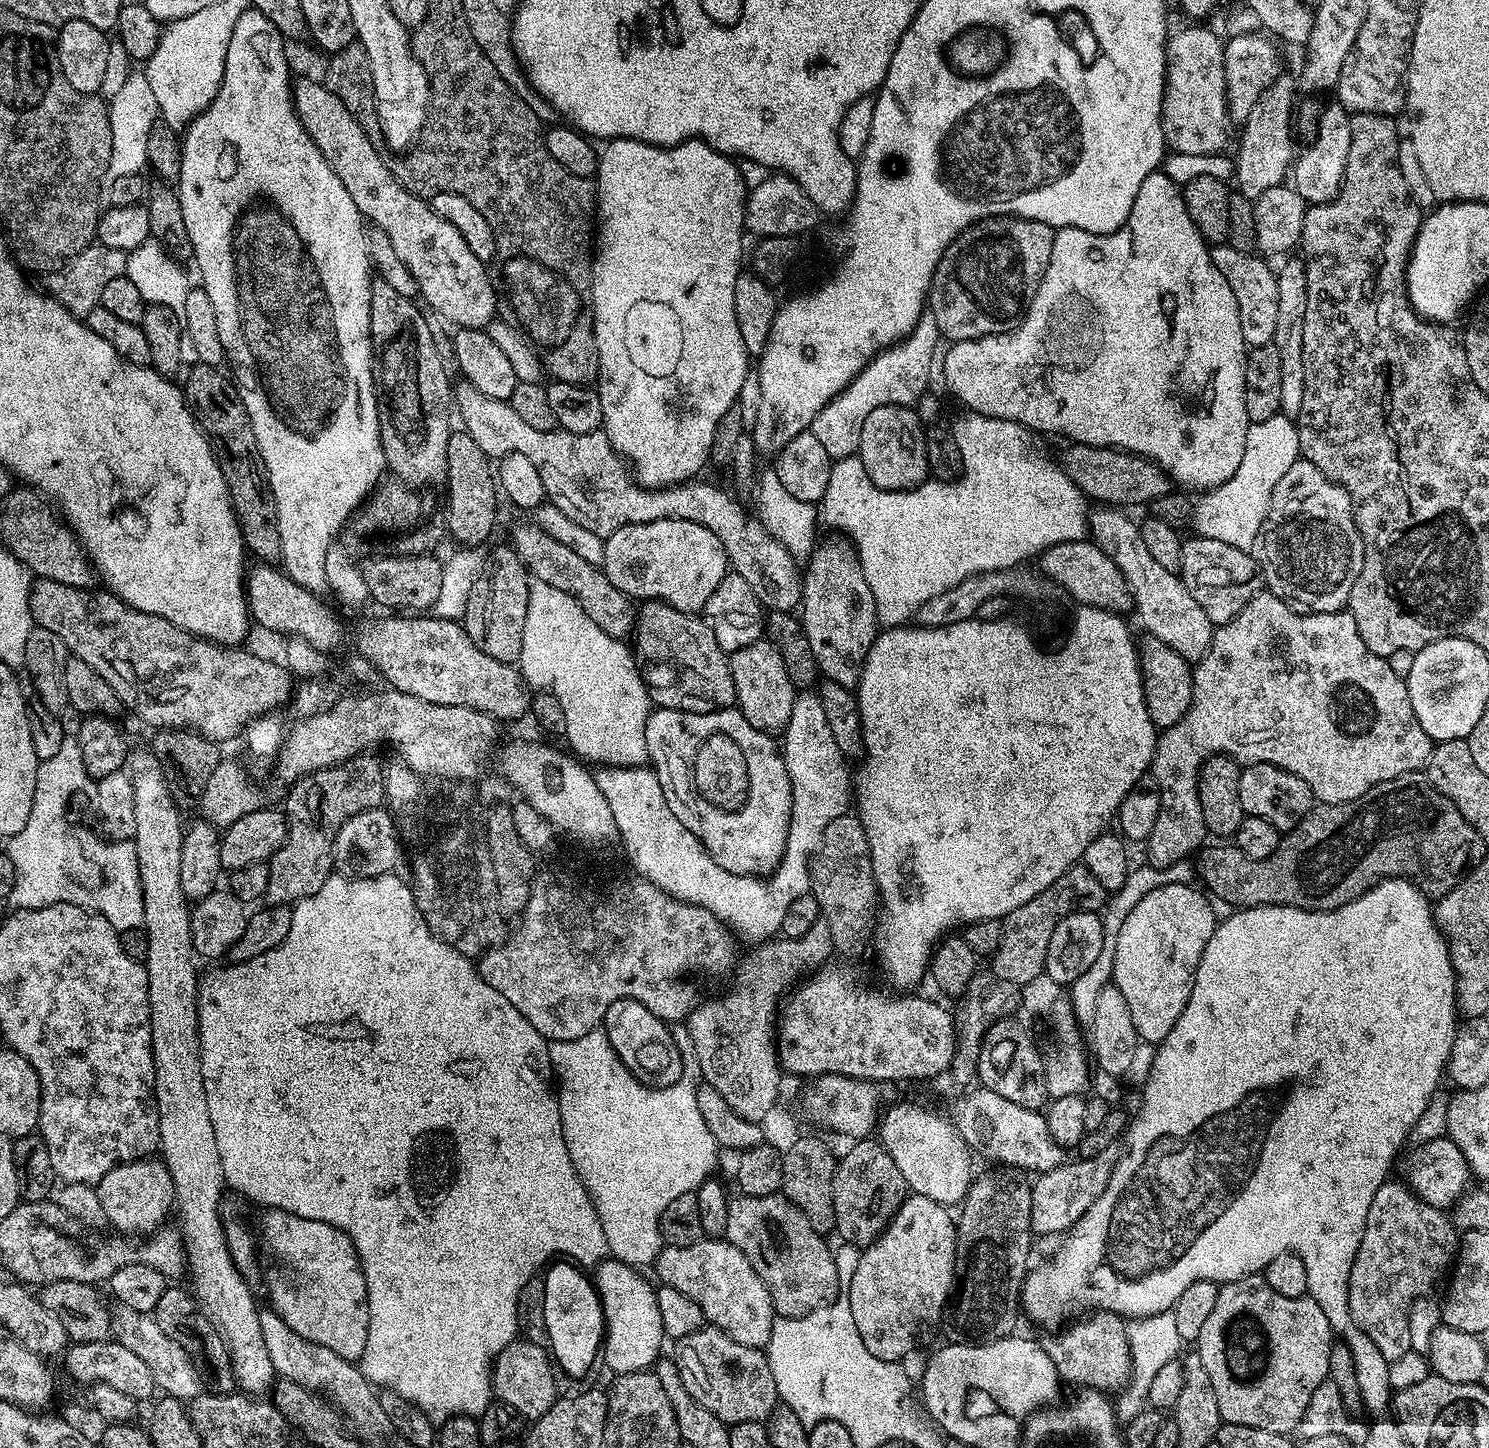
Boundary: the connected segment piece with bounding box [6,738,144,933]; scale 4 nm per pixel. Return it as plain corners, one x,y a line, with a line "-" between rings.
65,738
54,758
40,761
38,778
34,786
34,806
30,806
30,818
26,826
7,841
6,854
14,862
14,890
11,907
16,910
45,908
51,904
77,904
106,918
117,933
139,928
144,922
144,891
140,881
140,867
136,857
136,845
132,840
110,840
99,831
91,832
84,824
68,817
68,803
75,792
91,793
94,781
82,762
82,746
75,738

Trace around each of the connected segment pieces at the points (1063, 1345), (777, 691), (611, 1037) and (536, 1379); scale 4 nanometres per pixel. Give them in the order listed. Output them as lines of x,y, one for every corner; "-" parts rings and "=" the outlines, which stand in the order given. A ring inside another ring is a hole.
1097,1309
1087,1316
1043,1341
1042,1347
1065,1383
1074,1382
1076,1386
1096,1391
1121,1391
1127,1387
1132,1374
1128,1335
1123,1327
1118,1328
1120,1318
1114,1312
=
761,638
750,642
750,646
742,646
742,650
729,655
728,665
736,683
736,704
746,722
769,734
783,733
784,727
790,722
790,710
794,710
798,688
786,672
782,656
771,641
=
622,998
611,1004
610,1010
606,1010
602,1025
602,1031
607,1034
610,1046
614,1046
614,1050
620,1055
620,1061
643,1084
659,1085
661,1088
678,1082
684,1072
685,1057
680,1056
680,1048
668,1028
671,1027
654,1014
650,1014
650,1010
642,1006
642,1002
630,998
-
648,1056
660,1056
660,1061
651,1060
=
517,1338
496,1355
496,1363
492,1366
492,1390
499,1403
509,1404
525,1421
535,1422
558,1399
555,1375
557,1373
545,1345

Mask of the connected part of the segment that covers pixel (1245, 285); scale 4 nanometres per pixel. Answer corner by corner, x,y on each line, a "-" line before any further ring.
1226,242
1215,245
1211,254
1214,266
1218,266
1230,290
1234,290
1234,299
1238,302
1238,322
1242,322
1245,345
1257,348
1271,344
1274,330
1278,330
1278,282
1274,268
1268,265
1271,263
1252,252
1234,250

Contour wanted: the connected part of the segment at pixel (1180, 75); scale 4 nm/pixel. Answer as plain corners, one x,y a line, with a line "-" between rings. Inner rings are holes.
1188,26
1181,32
1173,31
1168,37
1168,65
1164,79
1164,139
1169,149
1177,148
1184,156
1212,156
1228,144
1230,105
1224,77
1223,52
1225,41
1216,37
1208,26

